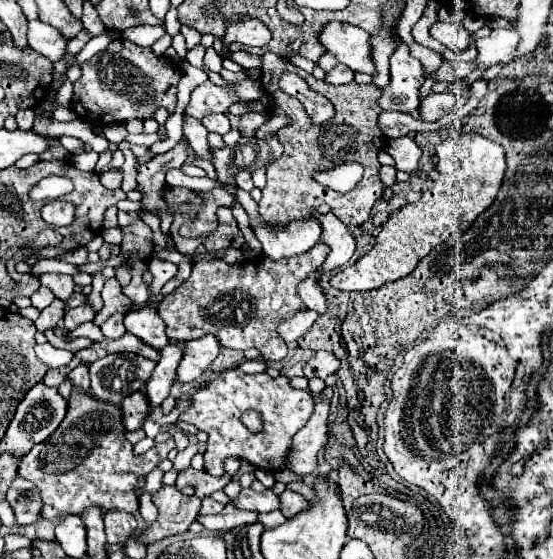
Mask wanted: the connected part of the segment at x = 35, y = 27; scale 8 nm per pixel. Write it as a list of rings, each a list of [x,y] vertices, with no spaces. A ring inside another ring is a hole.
[[[29,21],[29,31],[27,31],[27,39],[31,43],[31,47],[45,55],[51,61],[59,61],[65,53],[65,45],[67,41],[63,37],[59,37],[59,31],[47,23],[41,21]]]

